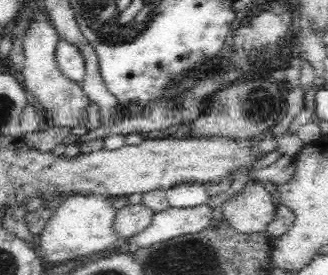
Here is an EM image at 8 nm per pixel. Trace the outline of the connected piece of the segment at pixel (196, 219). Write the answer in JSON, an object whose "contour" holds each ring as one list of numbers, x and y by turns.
{"contour":[[207,203,189,208,169,207,163,212,154,214,150,225,127,242,147,247,176,236,207,231,208,226,215,221,213,211,214,208]]}

